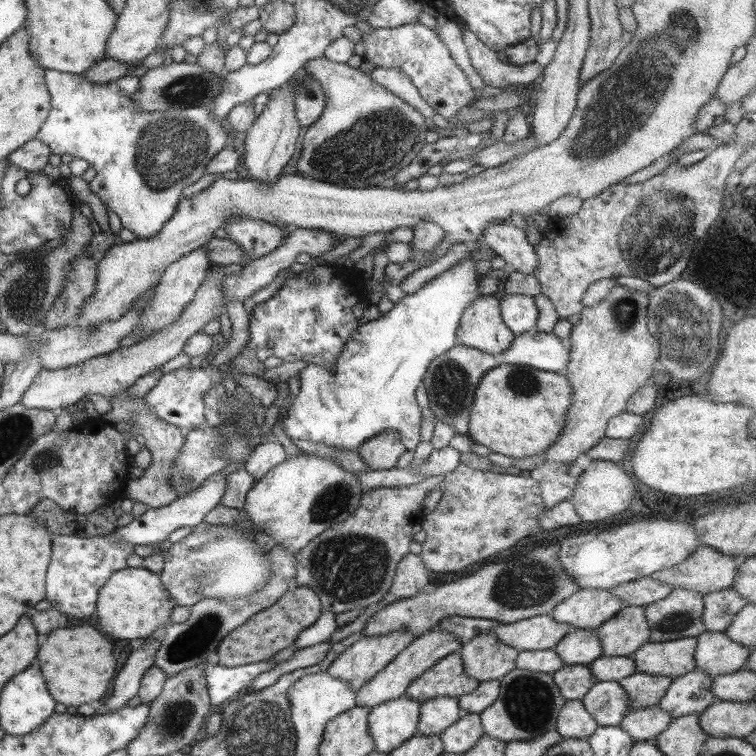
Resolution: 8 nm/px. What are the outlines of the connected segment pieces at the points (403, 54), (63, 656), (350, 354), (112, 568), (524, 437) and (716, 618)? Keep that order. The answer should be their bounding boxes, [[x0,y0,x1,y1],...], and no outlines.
[[360,21,479,121],[37,626,118,707],[276,259,482,451],[44,531,133,618],[467,365,571,460],[701,588,747,633]]

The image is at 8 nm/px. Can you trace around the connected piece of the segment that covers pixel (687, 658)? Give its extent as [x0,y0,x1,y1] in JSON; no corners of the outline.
[630,637,696,677]

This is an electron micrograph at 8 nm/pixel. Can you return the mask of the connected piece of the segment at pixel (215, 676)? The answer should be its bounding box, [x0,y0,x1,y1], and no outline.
[203,660,279,706]

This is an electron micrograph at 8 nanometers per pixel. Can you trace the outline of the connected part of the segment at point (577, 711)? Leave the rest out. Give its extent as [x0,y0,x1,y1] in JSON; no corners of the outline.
[555,700,597,739]

